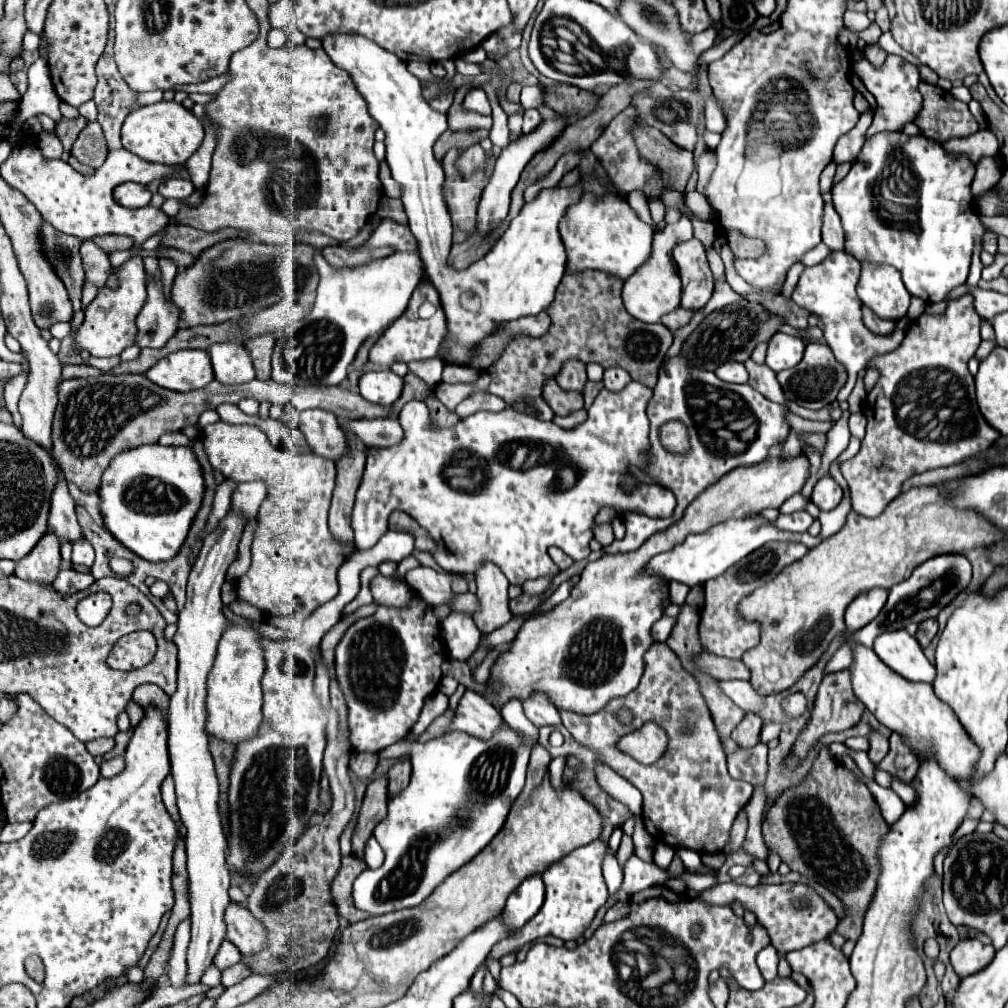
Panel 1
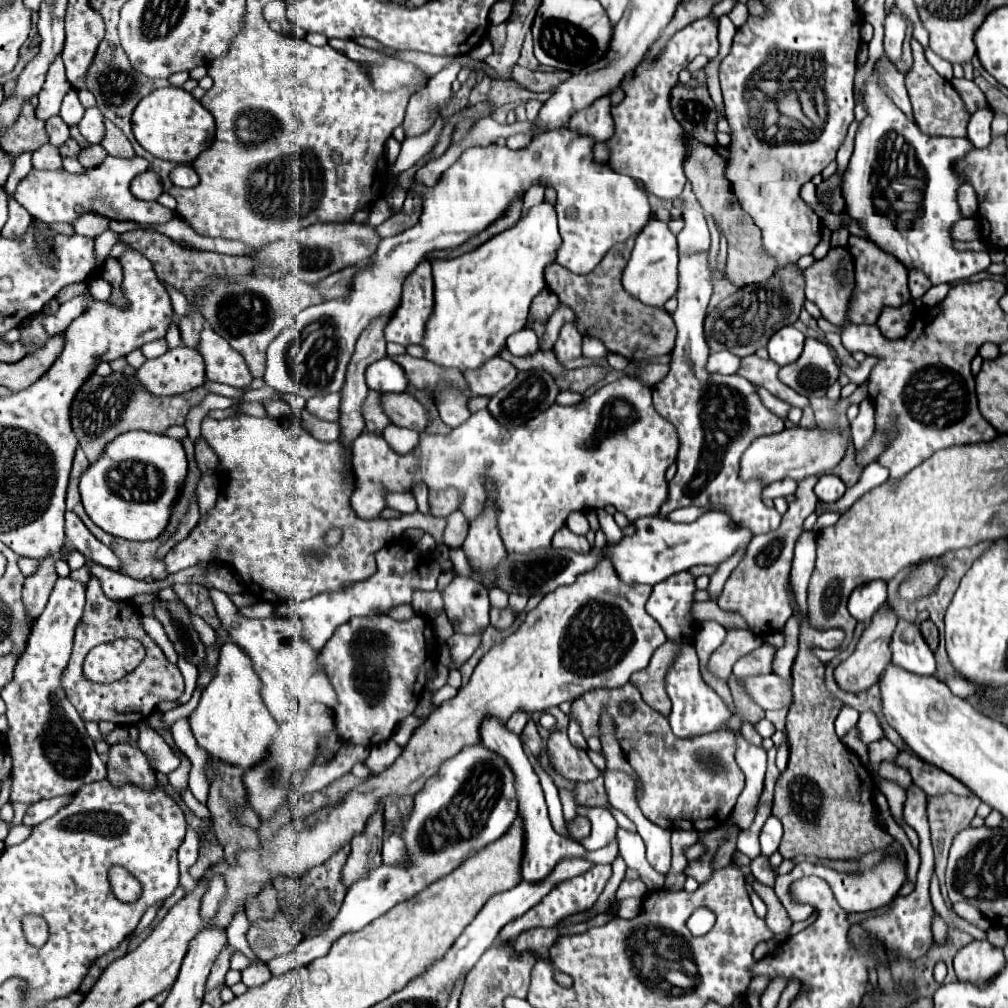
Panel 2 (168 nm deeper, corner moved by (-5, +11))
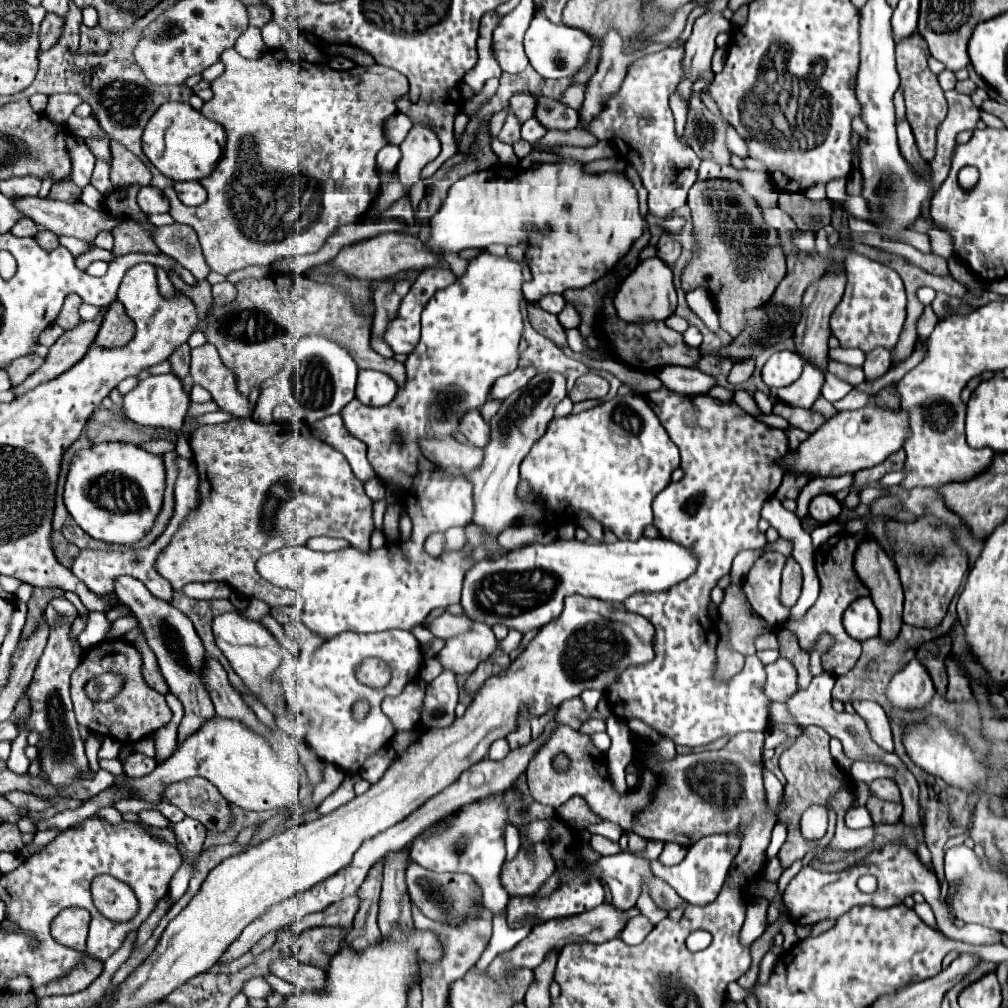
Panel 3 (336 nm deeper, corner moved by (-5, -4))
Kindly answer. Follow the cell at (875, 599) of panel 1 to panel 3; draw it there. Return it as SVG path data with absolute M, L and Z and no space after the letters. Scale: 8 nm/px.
M869 596L857 598L843 614L843 626L851 638L863 642L879 634L879 612Z

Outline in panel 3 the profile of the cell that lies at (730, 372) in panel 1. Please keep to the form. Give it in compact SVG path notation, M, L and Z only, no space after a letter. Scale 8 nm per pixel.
M665 366L657 372L657 378L675 392L681 394L705 394L713 386L717 386L717 378L701 372L699 368L683 368L683 366Z

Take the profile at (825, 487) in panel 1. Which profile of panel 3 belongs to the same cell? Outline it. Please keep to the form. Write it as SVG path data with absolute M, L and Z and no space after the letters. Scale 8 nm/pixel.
M831 494L815 496L809 504L809 514L819 522L831 522L841 514L841 502Z

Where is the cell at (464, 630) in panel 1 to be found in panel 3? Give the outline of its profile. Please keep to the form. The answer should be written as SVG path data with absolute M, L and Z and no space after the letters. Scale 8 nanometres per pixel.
M441 672L441 676L437 676L427 686L419 726L425 730L449 726L455 720L457 700L459 700L457 674L455 672Z

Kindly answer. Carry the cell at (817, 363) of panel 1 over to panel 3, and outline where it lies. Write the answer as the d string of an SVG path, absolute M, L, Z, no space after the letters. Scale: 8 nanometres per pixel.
M805 364L803 374L787 388L771 388L771 398L781 400L789 406L811 408L813 402L821 396L821 388L825 384L825 374L813 364Z

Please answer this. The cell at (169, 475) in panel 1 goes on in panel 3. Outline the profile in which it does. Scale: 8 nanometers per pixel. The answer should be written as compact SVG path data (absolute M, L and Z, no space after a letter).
M125 442L91 446L73 458L65 506L75 522L95 540L109 544L135 544L147 536L163 508L165 464L163 458Z

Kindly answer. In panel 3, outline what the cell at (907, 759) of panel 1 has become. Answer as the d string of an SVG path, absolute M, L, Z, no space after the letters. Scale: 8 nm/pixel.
M869 796L865 808L869 810L873 824L895 824L901 820L901 814L903 814L901 802L889 802L877 796Z

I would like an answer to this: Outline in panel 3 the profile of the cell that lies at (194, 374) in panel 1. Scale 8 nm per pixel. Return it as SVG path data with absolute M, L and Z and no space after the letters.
M169 372L169 374L149 376L147 380L141 380L129 394L125 394L123 410L125 410L127 418L137 424L163 426L163 428L169 428L169 430L181 434L189 404L191 404L191 396L189 396L189 392L185 392L183 382L177 380L177 376L173 376L173 372Z

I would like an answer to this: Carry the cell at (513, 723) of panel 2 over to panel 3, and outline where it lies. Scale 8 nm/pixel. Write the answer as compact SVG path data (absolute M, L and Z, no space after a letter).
M497 740L497 742L493 742L493 746L491 746L491 750L489 750L489 758L491 758L491 760L503 760L507 754L509 754L509 744L507 744L507 740Z

